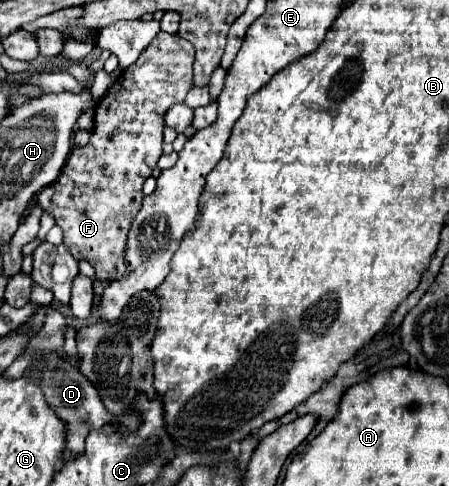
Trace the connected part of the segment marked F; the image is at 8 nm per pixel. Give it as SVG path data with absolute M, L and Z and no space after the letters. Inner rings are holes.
M159 32L159 34L153 38L153 42L147 46L147 50L143 50L143 54L137 58L137 62L131 64L127 70L123 70L121 76L119 76L119 78L113 82L113 86L107 90L107 94L97 102L97 106L95 106L95 116L93 116L93 132L91 132L89 144L83 146L83 148L71 150L69 160L67 160L65 168L61 170L57 182L53 182L51 186L43 188L43 190L39 192L39 196L37 196L37 202L41 204L41 208L43 208L47 214L51 214L51 216L55 218L55 224L63 230L63 244L67 246L67 250L71 250L73 258L75 258L75 260L87 260L87 262L95 268L97 278L103 280L103 282L111 282L111 280L121 278L121 276L125 274L123 250L127 248L127 234L129 234L129 230L131 230L131 222L133 222L133 218L135 218L135 212L139 212L141 206L143 206L143 198L145 198L145 196L143 196L143 190L141 190L141 188L143 188L145 180L151 176L153 168L157 168L157 160L159 160L159 156L163 154L163 150L161 150L161 146L163 146L163 128L165 128L163 114L165 114L173 104L183 102L183 98L187 96L189 88L193 86L193 58L195 58L195 48L191 46L191 42L187 42L187 40L181 38L179 34Z

